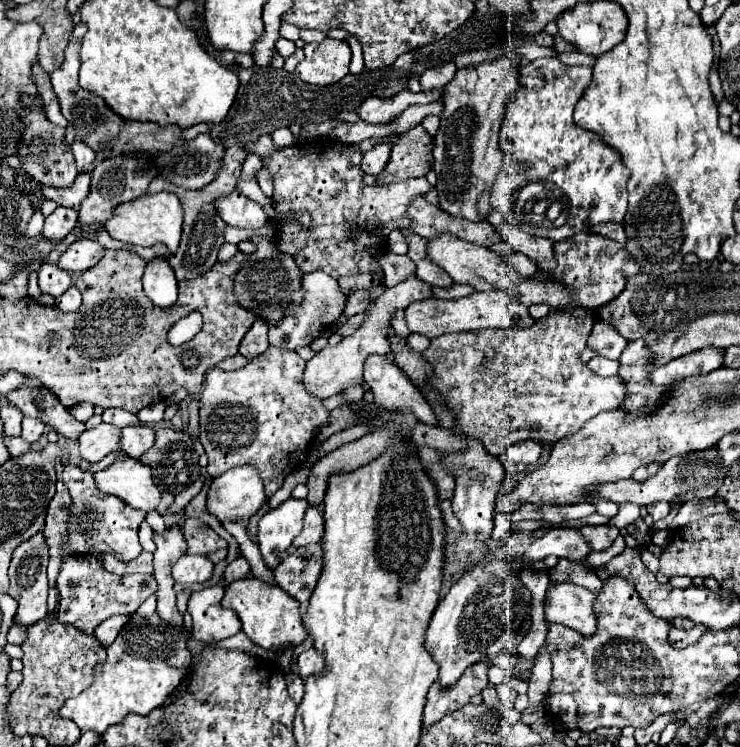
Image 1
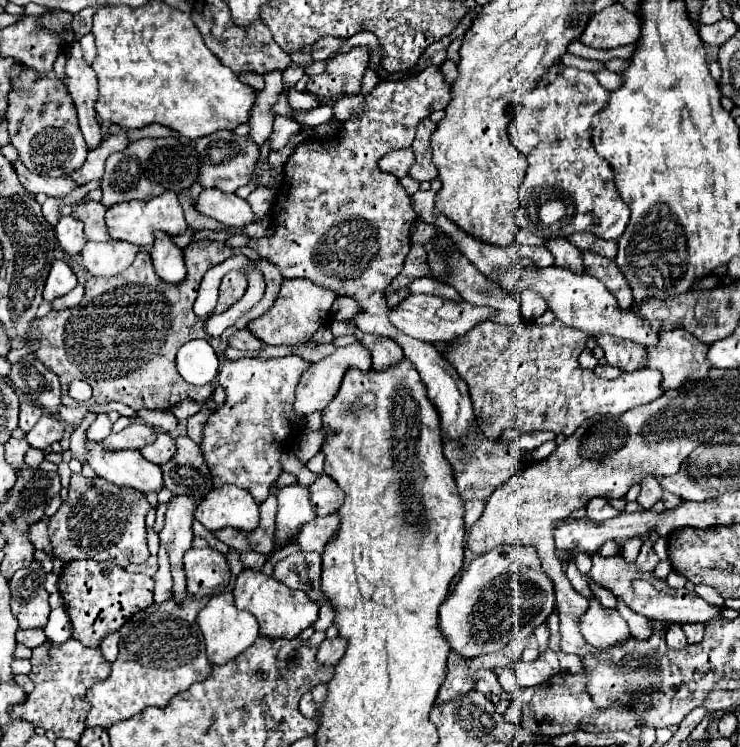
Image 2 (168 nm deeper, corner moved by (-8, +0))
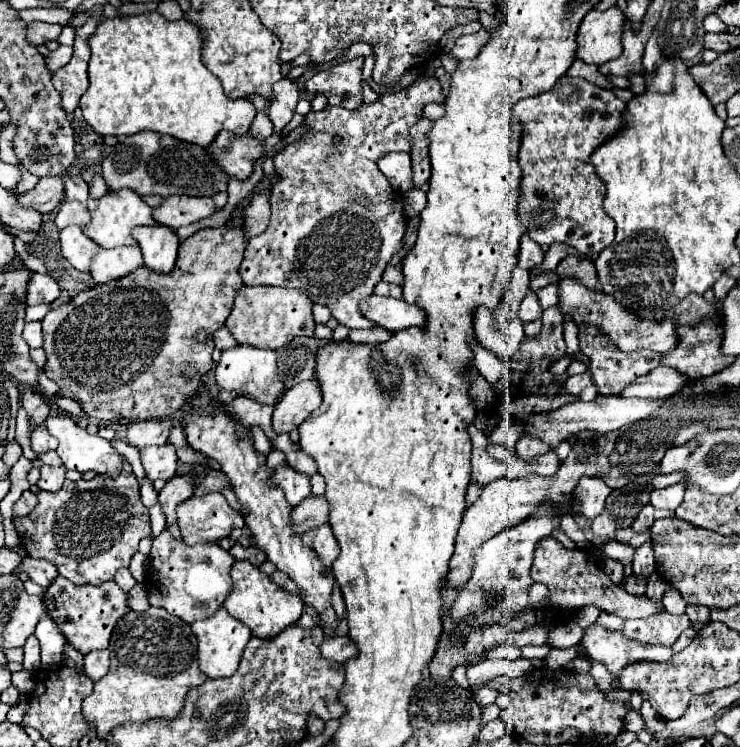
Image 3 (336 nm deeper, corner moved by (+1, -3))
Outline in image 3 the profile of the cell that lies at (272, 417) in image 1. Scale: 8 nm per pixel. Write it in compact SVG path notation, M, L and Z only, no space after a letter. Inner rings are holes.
M237 344L235 348L223 350L221 362L215 368L215 378L223 390L245 392L249 398L259 400L261 404L275 406L277 400L283 396L283 382L277 378L275 350L269 350L269 348L255 348L249 344Z

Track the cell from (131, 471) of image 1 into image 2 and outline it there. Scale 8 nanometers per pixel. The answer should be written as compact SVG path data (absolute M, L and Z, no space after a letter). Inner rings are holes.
M88 441L88 465L98 477L118 485L132 487L144 495L162 489L162 471L158 465L146 461L140 451L114 451L106 453L100 443Z

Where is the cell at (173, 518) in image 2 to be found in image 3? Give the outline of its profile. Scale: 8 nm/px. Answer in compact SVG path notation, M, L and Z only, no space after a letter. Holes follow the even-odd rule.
M181 474L181 476L167 480L167 484L159 490L159 502L167 516L167 524L177 522L177 514L175 514L177 504L181 504L185 498L193 496L201 478L203 478L201 474Z

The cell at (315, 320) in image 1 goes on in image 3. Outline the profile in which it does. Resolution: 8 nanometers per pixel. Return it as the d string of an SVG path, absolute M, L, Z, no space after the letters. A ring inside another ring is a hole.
M243 286L235 294L235 306L225 322L229 332L239 344L261 348L281 348L297 336L313 336L315 320L311 314L313 302L299 290L269 288L269 286Z

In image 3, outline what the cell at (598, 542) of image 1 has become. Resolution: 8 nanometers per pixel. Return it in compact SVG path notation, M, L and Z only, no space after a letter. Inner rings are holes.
M583 476L575 488L575 496L577 500L581 502L577 506L577 510L593 520L601 510L603 510L603 504L607 500L607 496L611 494L611 488L607 488L607 484L601 480L601 478L589 478L589 476Z

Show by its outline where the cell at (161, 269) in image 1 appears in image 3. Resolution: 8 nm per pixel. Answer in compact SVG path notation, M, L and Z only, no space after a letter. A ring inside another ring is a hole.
M161 224L141 226L141 228L133 228L131 236L141 246L147 268L157 272L173 270L177 260L177 248L179 248L179 236L175 234L173 228Z

